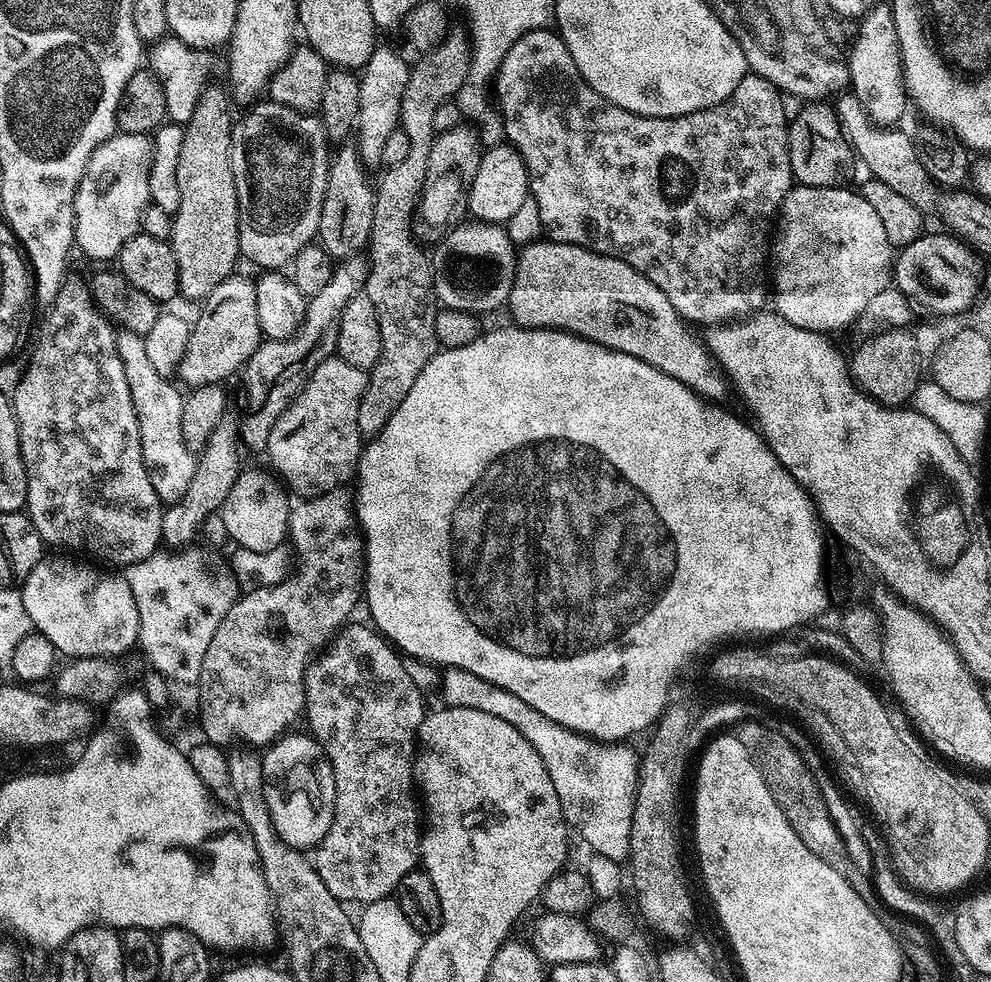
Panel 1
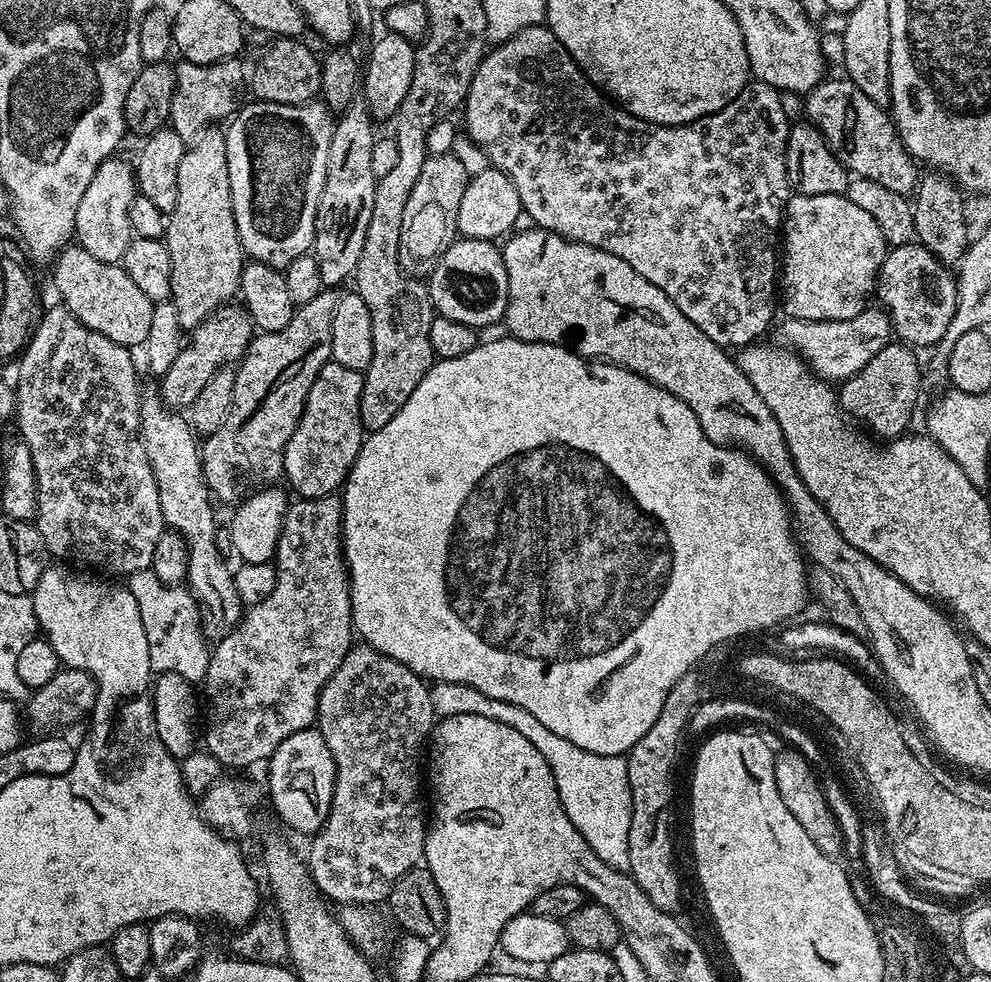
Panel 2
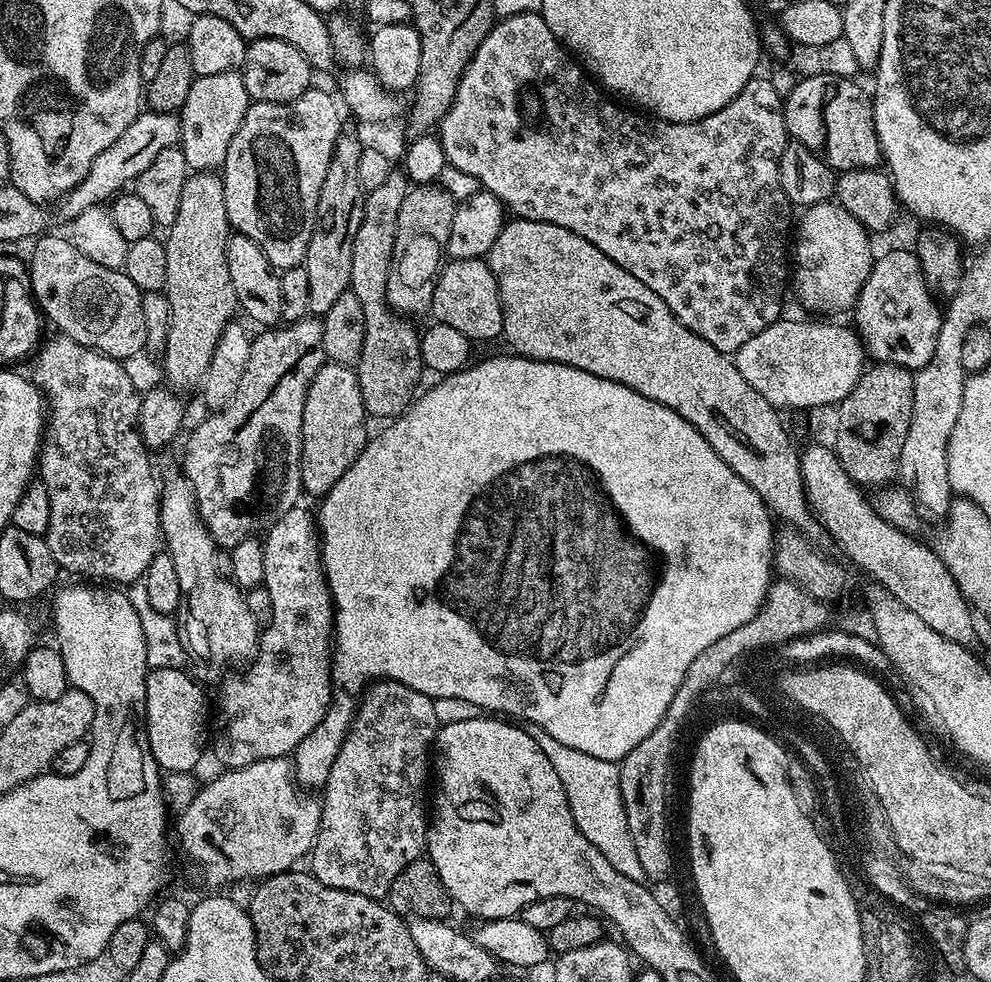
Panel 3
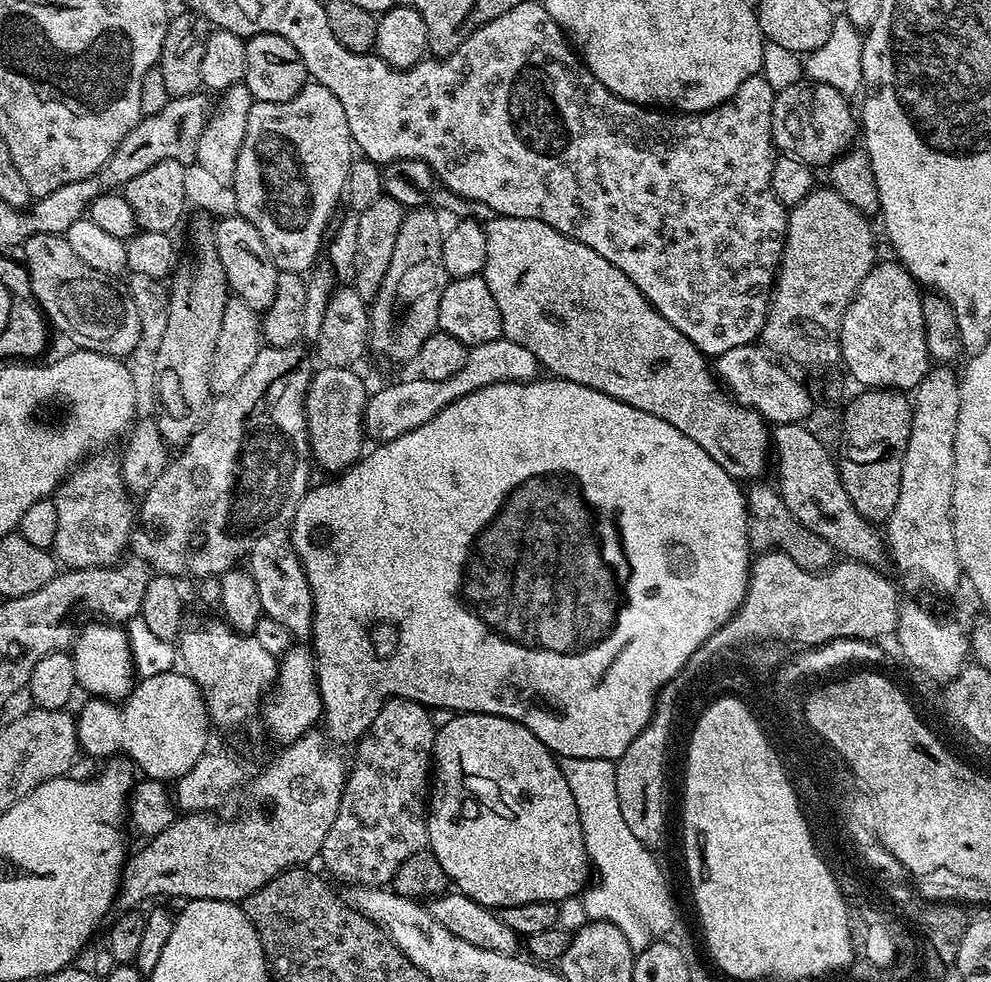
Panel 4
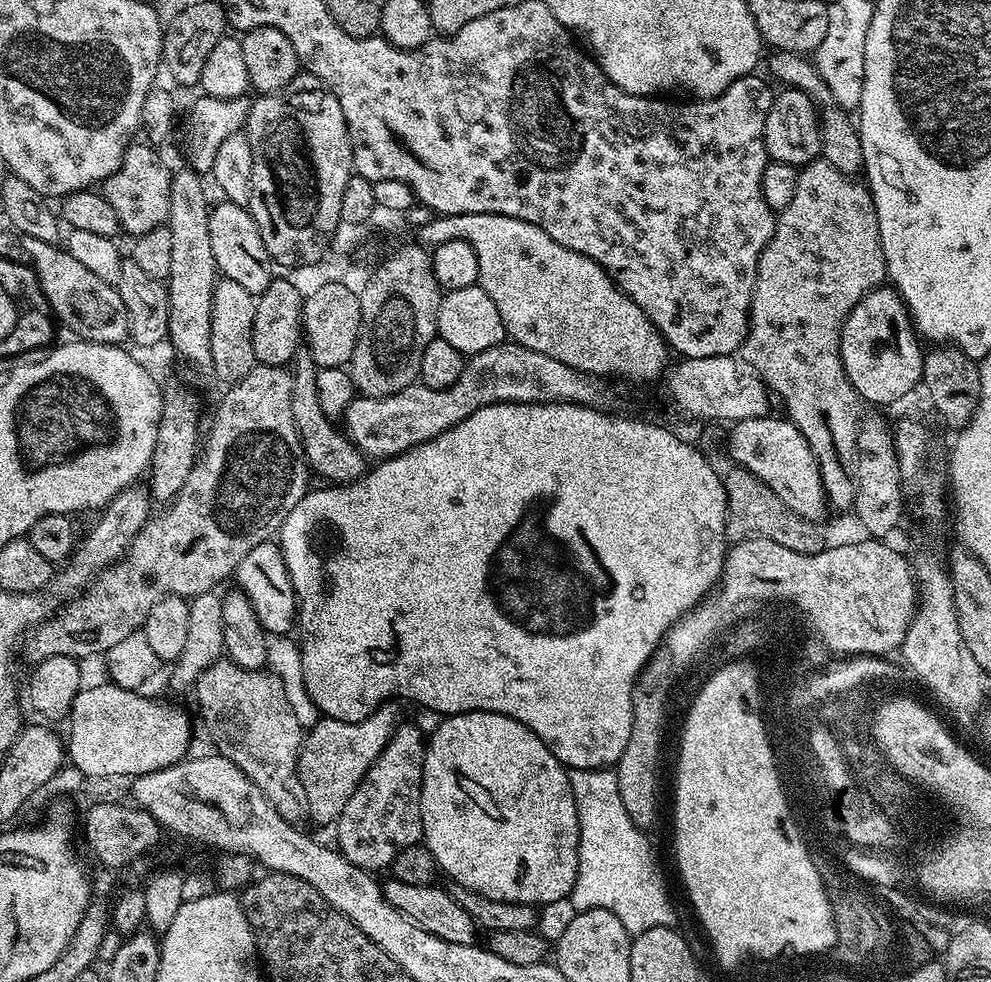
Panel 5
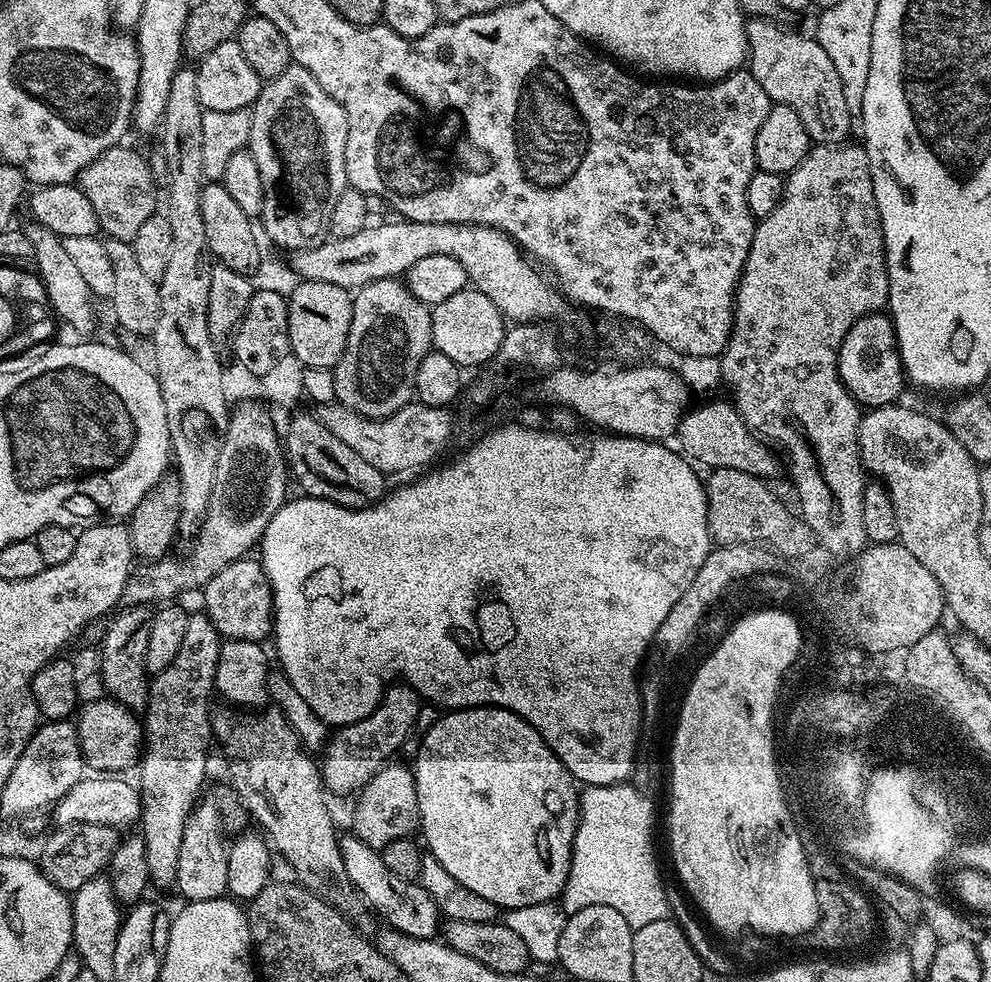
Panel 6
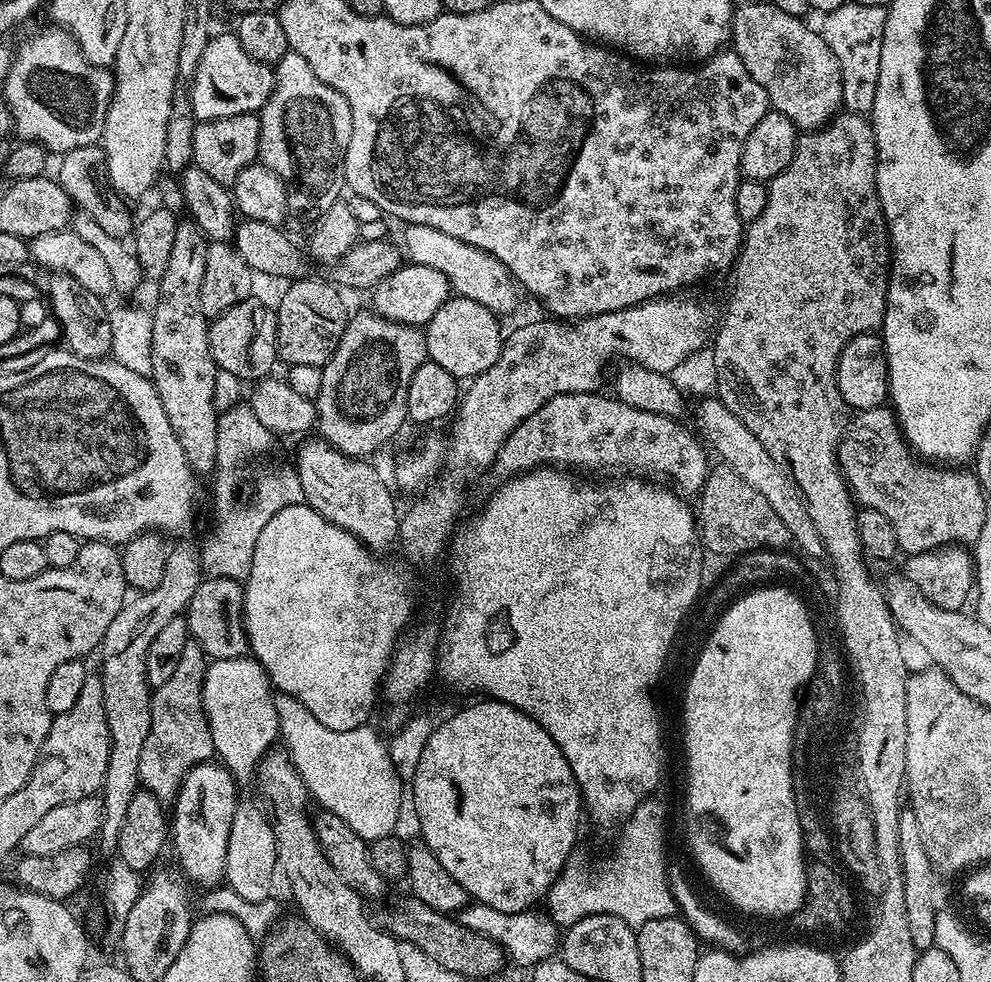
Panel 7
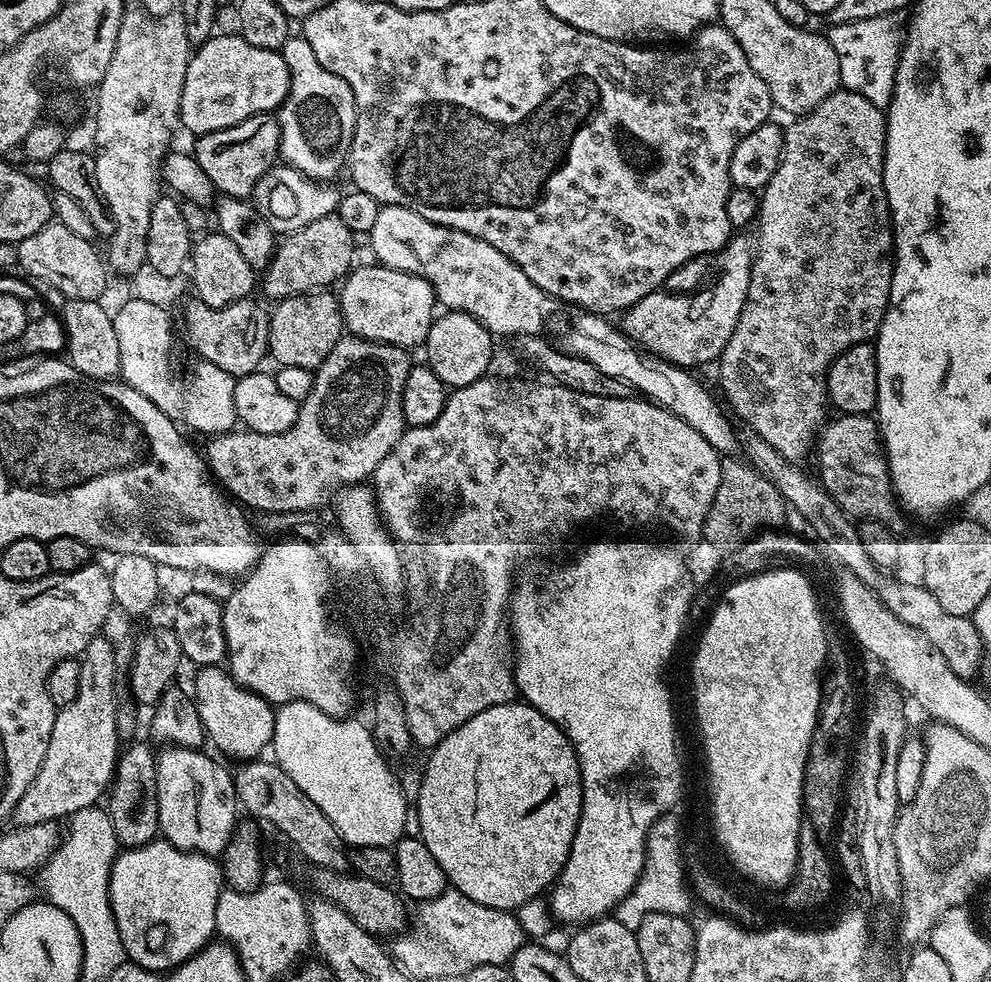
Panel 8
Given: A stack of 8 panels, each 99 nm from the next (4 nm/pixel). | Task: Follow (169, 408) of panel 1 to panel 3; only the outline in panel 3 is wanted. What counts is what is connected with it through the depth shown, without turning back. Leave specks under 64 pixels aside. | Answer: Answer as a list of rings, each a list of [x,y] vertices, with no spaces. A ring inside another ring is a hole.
[[[183,471],[168,472],[162,476],[162,495],[160,498],[160,534],[162,544],[174,558],[174,571],[178,573],[178,586],[182,601],[182,612],[192,620],[200,620],[204,627],[204,644],[208,647],[208,656],[220,664],[240,664],[251,661],[260,646],[262,624],[255,620],[247,606],[245,593],[227,575],[220,573],[218,545],[208,533],[208,528],[200,521],[200,511],[196,505],[196,495]]]

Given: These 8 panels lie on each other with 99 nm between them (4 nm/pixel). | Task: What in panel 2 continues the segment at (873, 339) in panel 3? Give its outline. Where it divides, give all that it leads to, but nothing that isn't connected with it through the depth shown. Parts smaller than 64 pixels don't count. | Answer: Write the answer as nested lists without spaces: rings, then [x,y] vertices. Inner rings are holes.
[[[903,244],[892,248],[881,264],[878,296],[879,294],[884,300],[892,300],[886,304],[886,315],[892,322],[897,341],[917,349],[924,348],[927,344],[928,347],[935,346],[956,309],[956,276],[951,267],[946,266],[933,252],[926,250],[923,244]],[[920,284],[929,288],[936,300],[916,300],[920,296]]]

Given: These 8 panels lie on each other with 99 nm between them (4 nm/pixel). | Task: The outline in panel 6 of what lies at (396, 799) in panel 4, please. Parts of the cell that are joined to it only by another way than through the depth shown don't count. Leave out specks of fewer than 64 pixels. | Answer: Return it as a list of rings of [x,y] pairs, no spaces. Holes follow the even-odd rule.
[[[389,762],[378,769],[355,797],[357,800],[356,809],[352,812],[351,835],[357,836],[362,842],[366,842],[366,846],[377,850],[382,850],[395,840],[411,837],[420,822],[416,773],[409,765],[407,768],[404,764],[396,763]]]

